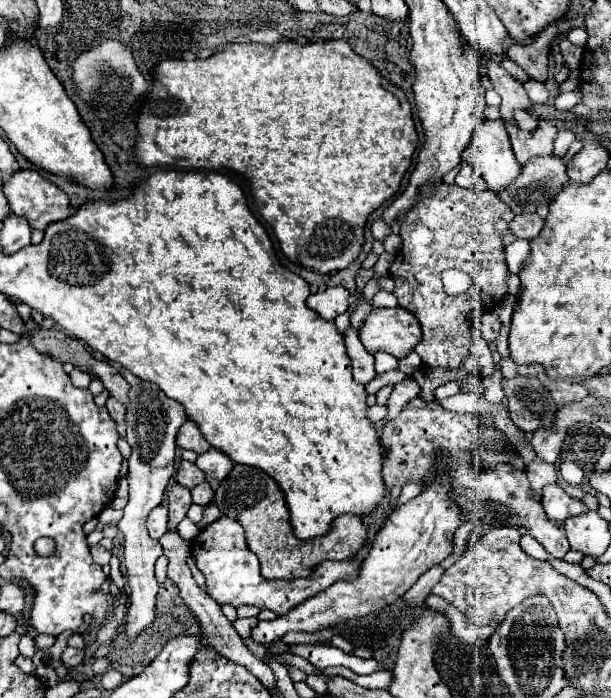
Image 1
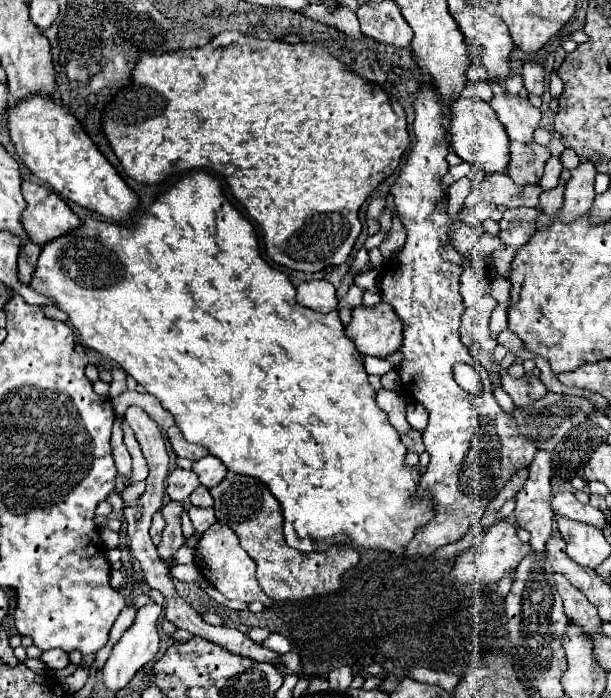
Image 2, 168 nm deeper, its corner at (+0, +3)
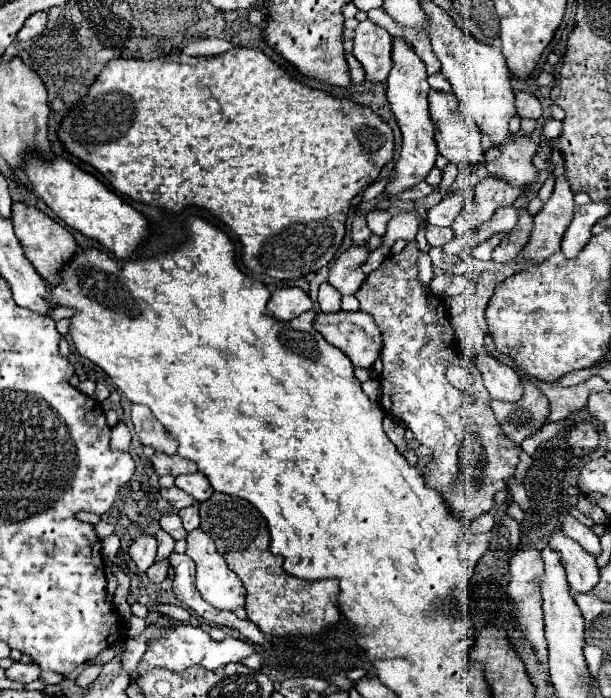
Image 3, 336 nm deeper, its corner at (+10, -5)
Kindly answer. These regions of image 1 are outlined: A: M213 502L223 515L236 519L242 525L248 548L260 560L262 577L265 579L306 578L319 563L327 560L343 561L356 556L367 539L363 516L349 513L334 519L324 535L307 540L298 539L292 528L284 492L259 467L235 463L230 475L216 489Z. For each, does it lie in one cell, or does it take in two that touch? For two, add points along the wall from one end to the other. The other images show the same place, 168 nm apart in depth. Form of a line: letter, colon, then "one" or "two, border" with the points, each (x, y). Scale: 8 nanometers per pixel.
A: one

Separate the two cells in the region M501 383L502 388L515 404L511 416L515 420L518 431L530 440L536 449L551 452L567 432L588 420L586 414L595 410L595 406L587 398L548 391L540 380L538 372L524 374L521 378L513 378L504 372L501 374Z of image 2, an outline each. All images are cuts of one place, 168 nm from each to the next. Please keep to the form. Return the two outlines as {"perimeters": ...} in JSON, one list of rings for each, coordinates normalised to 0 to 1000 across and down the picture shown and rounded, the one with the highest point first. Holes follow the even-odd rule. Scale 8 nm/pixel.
{"perimeters":[[[[825,533],[820,536],[820,549],[825,560],[835,566],[843,583],[858,585],[876,573],[884,573],[899,562],[884,544],[881,533],[858,536],[853,542],[840,542]]],[[[899,560],[889,570],[876,573],[858,585],[841,583],[836,596],[843,602],[848,617],[863,630],[867,630],[877,643],[902,648],[928,619],[962,602],[959,593],[972,587],[974,582],[961,570],[910,564]]]]}

